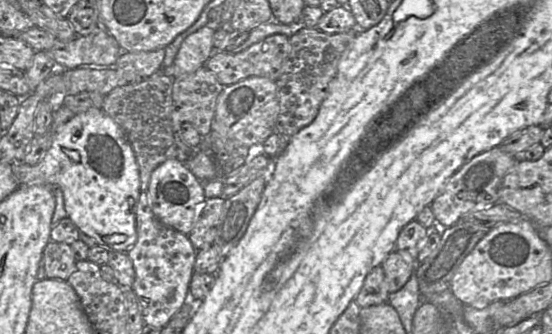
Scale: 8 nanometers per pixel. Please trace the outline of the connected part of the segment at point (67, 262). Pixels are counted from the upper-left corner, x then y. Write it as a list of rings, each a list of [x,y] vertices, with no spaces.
[[[49,241],[43,251],[47,278],[67,280],[74,272],[76,260],[71,245]]]

